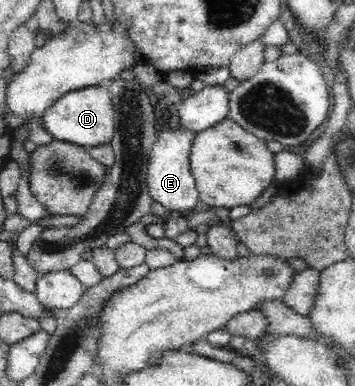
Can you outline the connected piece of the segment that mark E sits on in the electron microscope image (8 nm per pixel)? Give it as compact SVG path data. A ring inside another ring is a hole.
M169 127L160 128L159 137L149 154L147 188L150 198L178 215L188 216L201 208L198 189L196 189L189 163L191 142L195 134L196 132L180 127L176 130L169 129Z

